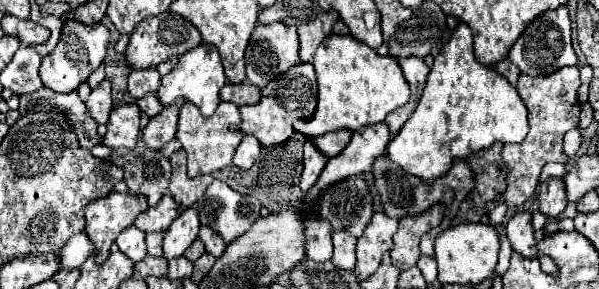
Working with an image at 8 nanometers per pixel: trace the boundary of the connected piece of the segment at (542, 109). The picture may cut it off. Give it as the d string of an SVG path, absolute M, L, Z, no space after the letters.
M564 67L552 75L546 77L528 77L520 75L518 79L518 93L528 107L528 121L530 121L530 133L522 143L516 145L504 145L502 157L508 167L508 189L502 195L500 201L506 201L508 207L520 207L526 199L532 197L538 185L540 171L546 163L558 161L566 165L570 159L566 157L562 149L562 139L570 129L578 127L580 121L580 103L578 103L578 67Z

